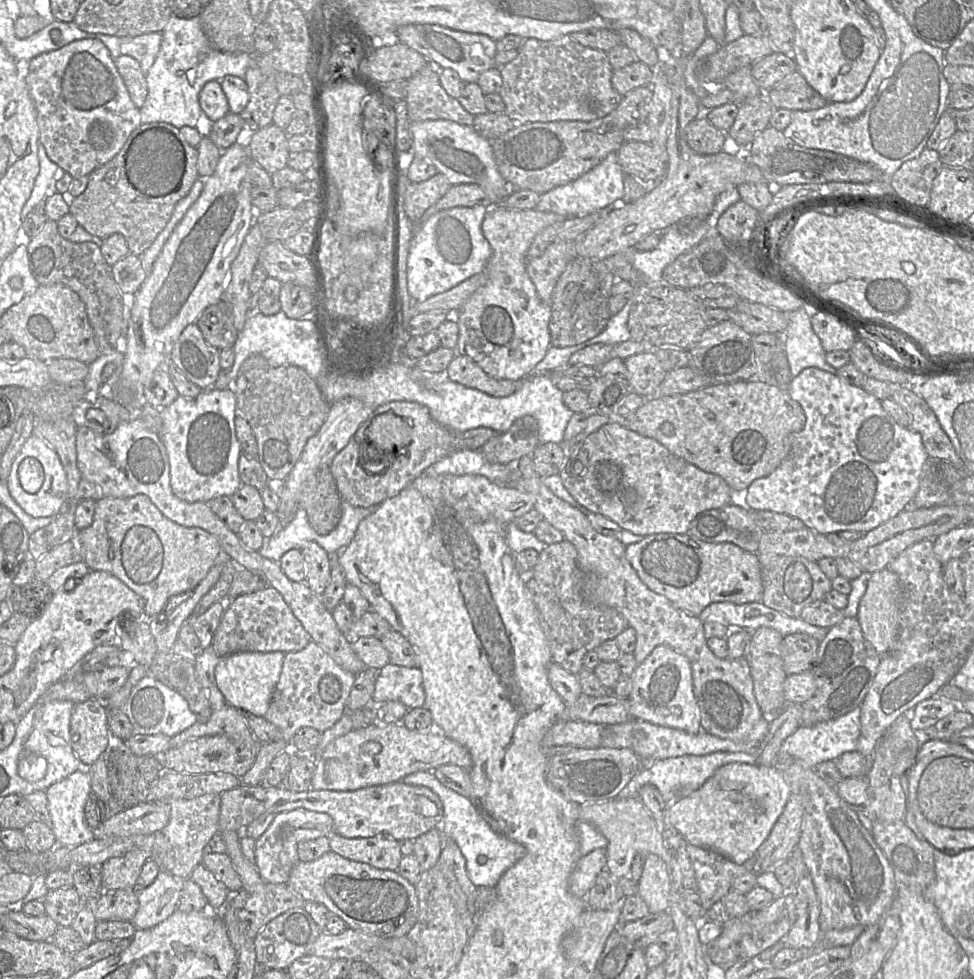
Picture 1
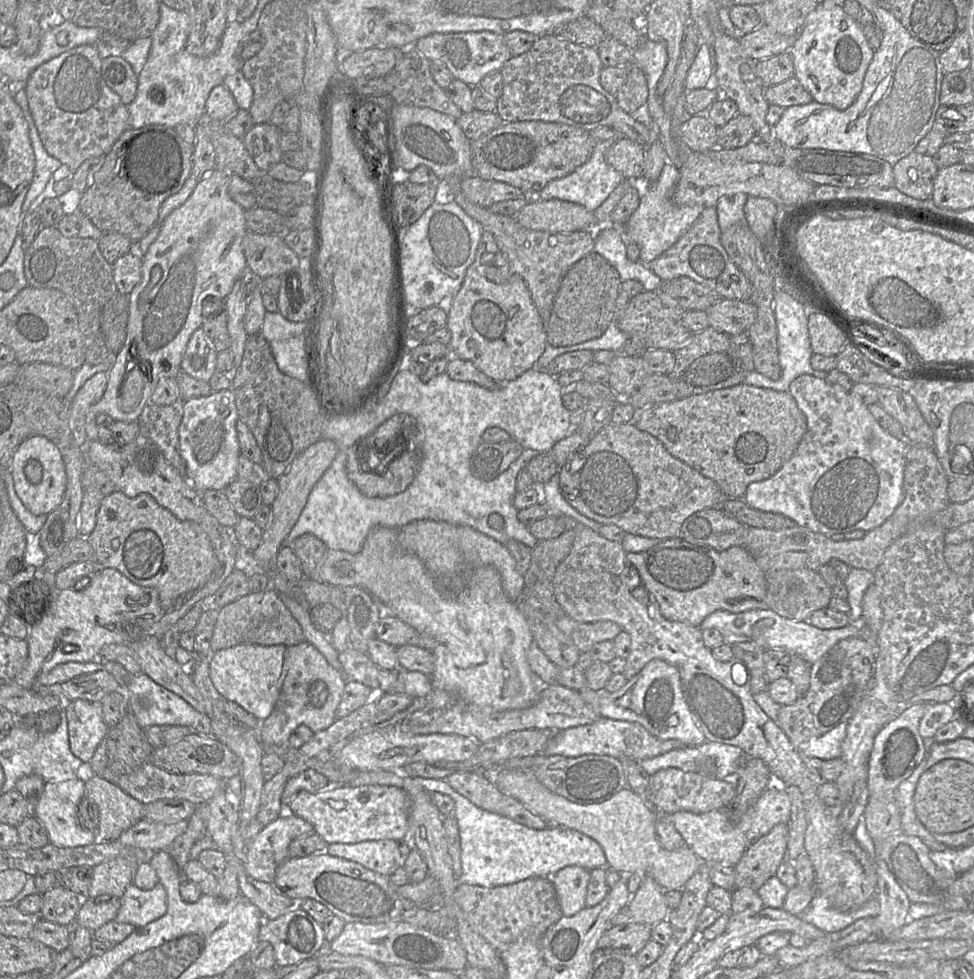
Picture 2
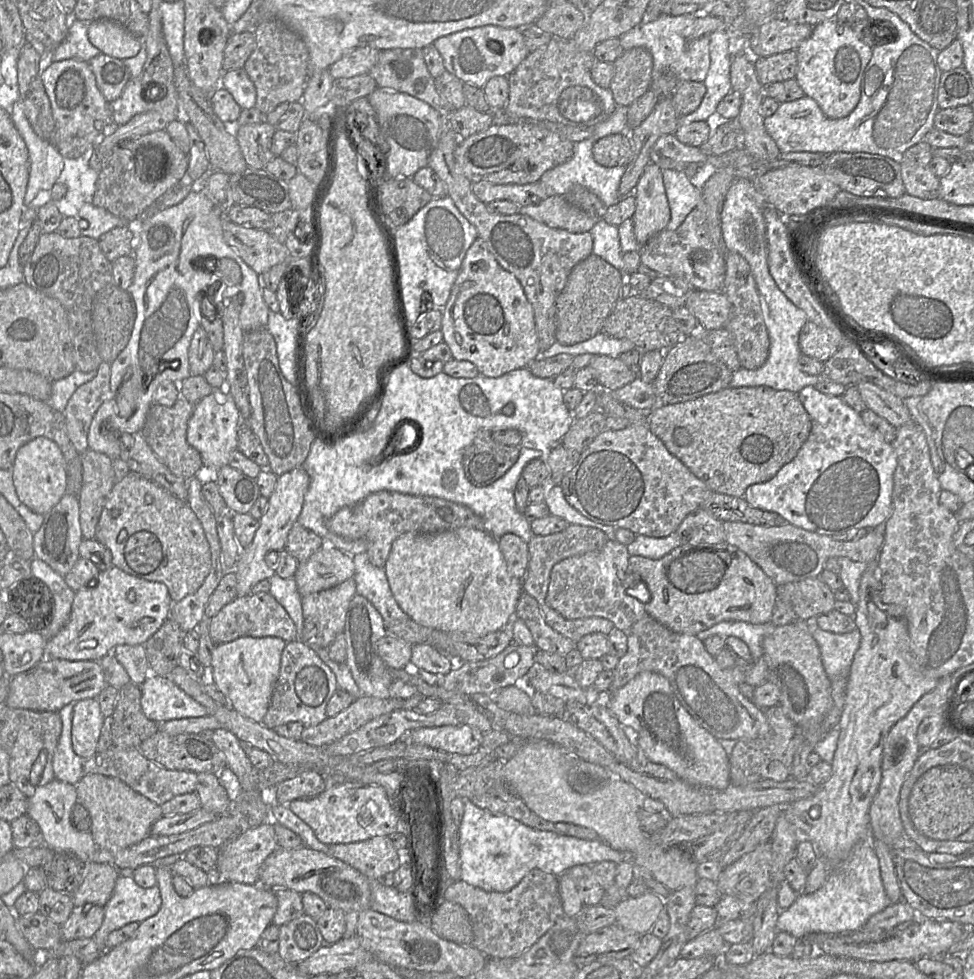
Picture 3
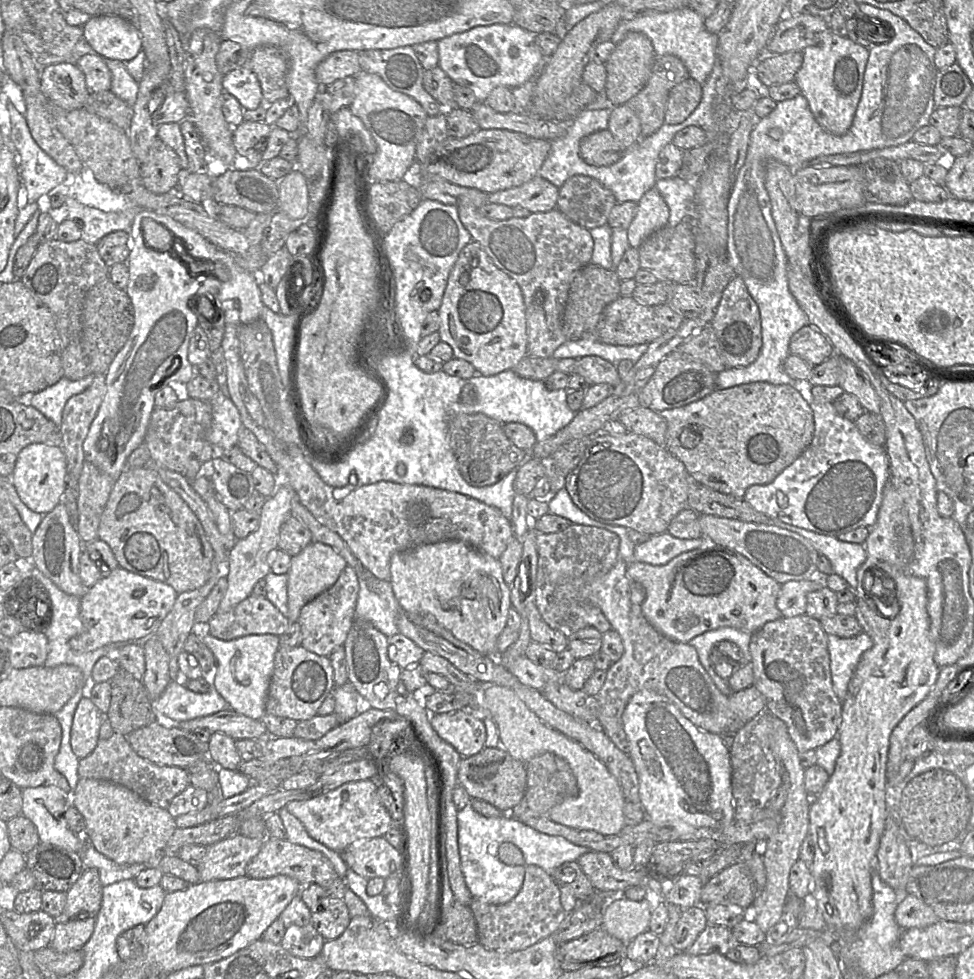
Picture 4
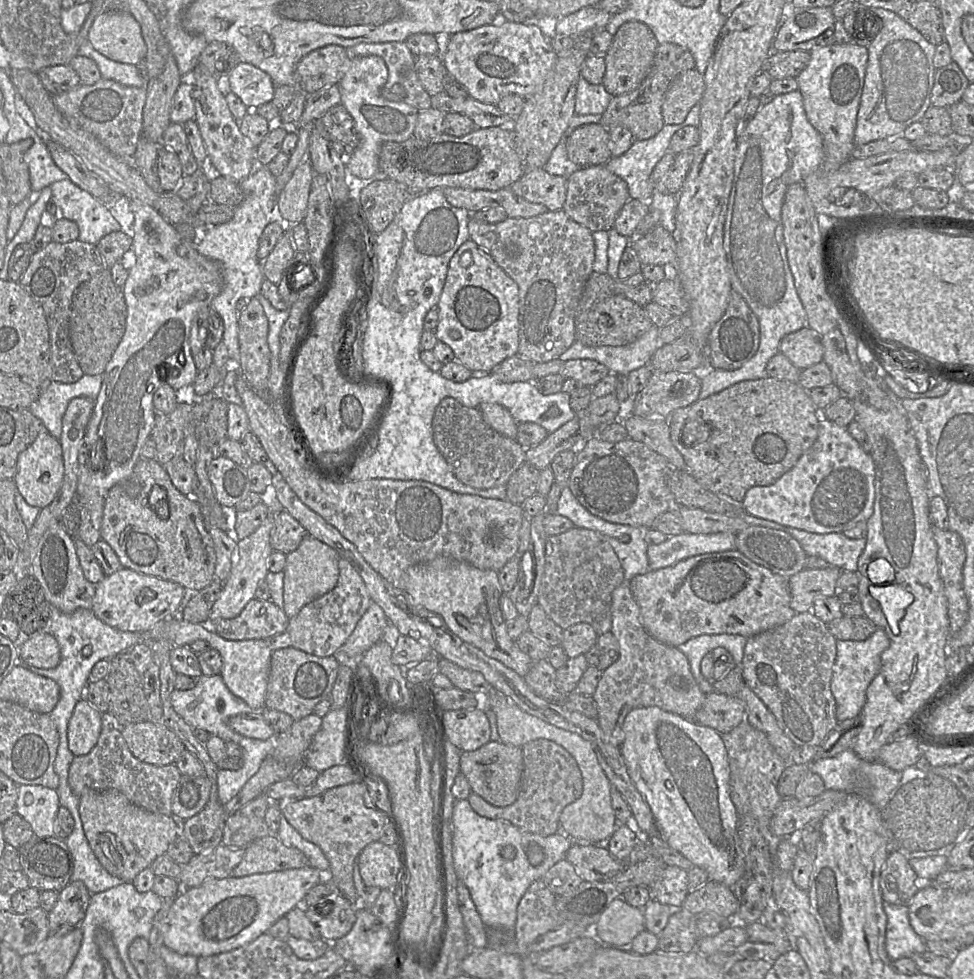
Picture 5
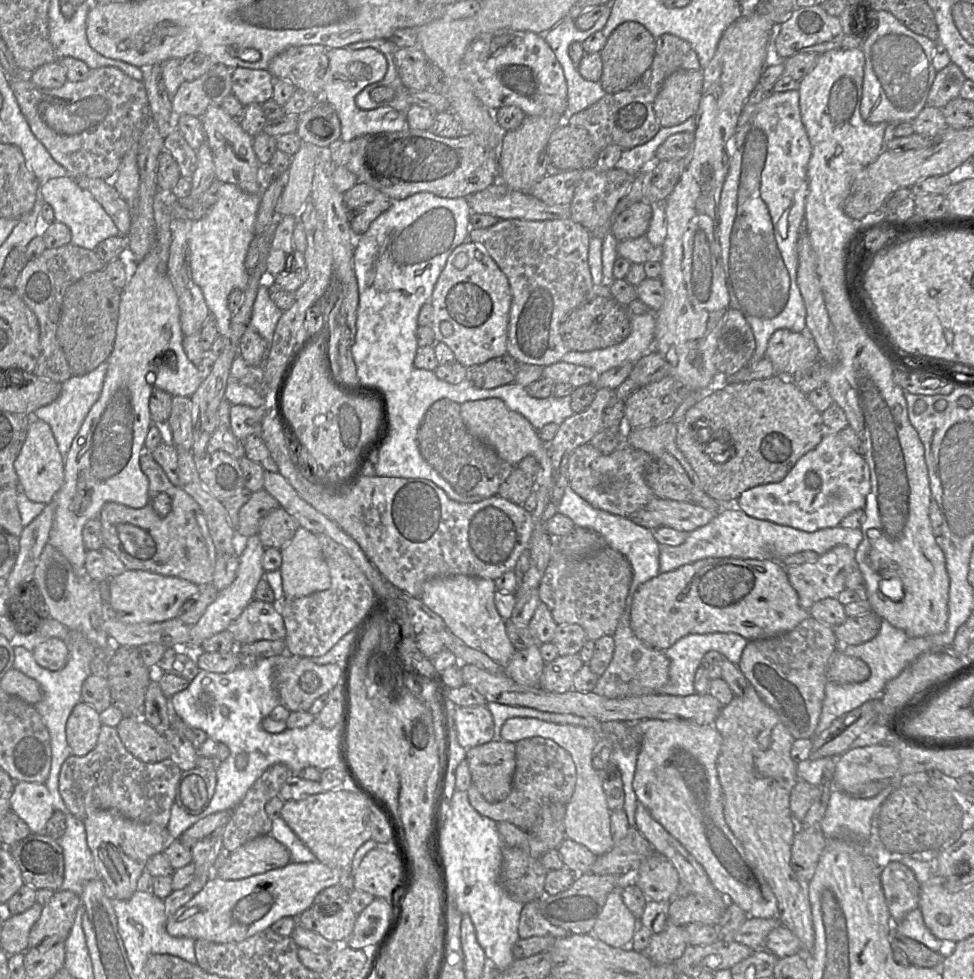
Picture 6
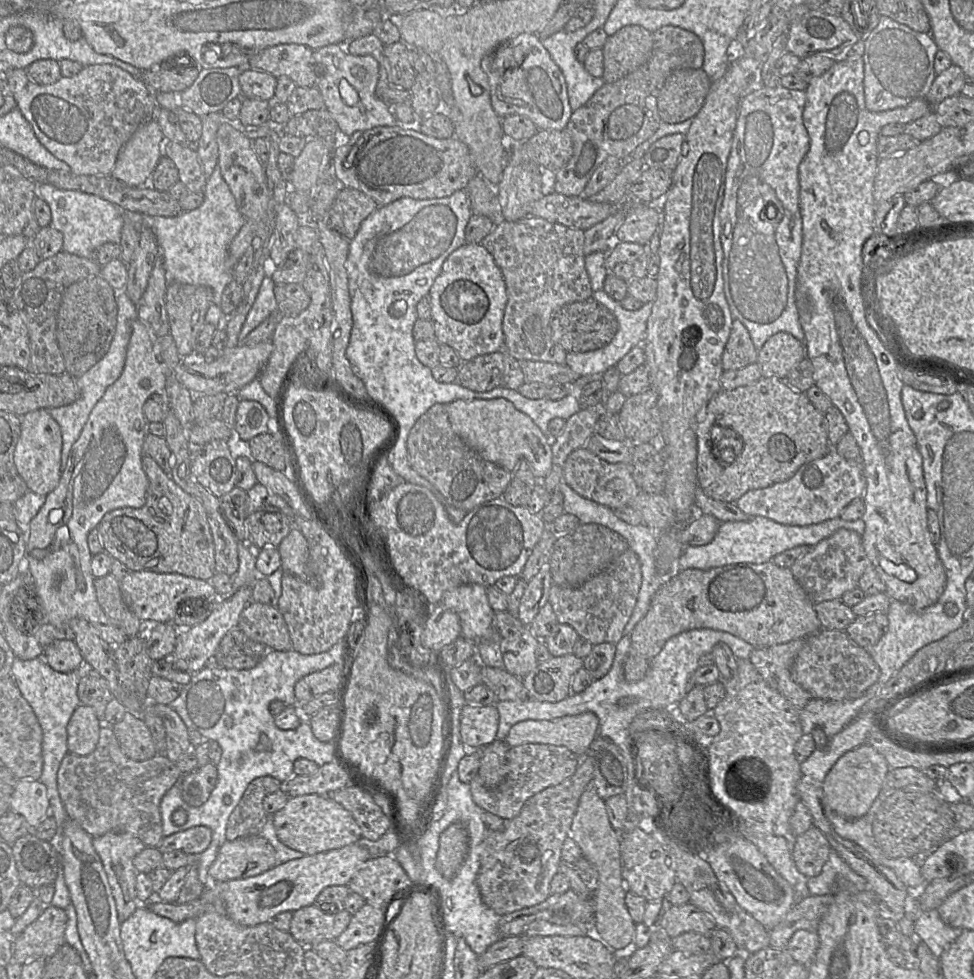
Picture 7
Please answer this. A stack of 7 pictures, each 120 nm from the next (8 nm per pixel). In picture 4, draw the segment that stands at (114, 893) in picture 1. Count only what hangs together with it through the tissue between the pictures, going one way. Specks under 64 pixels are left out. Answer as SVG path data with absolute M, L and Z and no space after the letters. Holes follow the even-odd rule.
M96 917L57 920L49 947L59 953L81 950L94 932Z

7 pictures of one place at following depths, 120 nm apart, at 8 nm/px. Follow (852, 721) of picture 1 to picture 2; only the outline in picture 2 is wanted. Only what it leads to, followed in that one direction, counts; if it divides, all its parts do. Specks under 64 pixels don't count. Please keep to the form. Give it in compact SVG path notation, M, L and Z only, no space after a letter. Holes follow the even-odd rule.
M842 722L832 730L818 737L811 737L797 748L804 759L817 757L821 760L839 758L842 742L846 736L847 722Z

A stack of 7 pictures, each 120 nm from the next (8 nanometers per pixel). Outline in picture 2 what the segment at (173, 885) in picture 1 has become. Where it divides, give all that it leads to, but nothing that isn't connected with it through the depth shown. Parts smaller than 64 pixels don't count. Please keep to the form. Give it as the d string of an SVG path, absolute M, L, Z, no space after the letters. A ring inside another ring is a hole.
M132 882L121 897L121 907L114 920L139 928L162 917L167 908L167 893L160 882L149 890L140 889Z

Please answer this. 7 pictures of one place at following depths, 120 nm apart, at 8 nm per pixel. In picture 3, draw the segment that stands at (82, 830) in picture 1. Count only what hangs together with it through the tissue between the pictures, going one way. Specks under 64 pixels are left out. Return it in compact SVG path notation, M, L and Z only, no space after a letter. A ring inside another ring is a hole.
M53 779L39 787L34 795L28 798L27 815L40 826L44 837L44 845L57 853L70 853L87 862L88 858L99 847L95 843L91 832L81 832L72 825L70 815L76 802L76 785Z

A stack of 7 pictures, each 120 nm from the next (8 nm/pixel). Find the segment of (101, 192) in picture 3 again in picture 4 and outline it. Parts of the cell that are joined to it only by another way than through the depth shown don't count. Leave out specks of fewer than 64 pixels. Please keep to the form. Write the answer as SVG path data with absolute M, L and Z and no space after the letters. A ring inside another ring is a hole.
M159 138L152 144L147 158L140 164L141 179L145 187L155 194L176 191L181 179L188 173L187 170L181 168L178 154Z

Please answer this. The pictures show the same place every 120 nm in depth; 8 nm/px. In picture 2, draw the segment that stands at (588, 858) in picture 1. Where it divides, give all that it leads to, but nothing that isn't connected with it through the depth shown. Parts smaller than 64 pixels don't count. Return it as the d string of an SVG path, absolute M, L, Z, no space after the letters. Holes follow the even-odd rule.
M566 866L551 877L562 916L570 917L585 904L590 871L579 866Z

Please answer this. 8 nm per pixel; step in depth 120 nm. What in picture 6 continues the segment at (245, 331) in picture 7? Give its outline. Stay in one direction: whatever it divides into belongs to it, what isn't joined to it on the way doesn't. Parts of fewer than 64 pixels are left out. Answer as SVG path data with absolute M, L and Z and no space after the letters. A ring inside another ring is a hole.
M260 285L248 327L257 331L267 342L263 362L267 359L276 325L283 311L271 300L268 287Z

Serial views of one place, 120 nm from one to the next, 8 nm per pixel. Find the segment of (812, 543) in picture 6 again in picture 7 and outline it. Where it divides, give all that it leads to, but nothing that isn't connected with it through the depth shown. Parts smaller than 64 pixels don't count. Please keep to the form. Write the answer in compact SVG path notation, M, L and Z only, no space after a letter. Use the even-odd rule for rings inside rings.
M760 516L749 517L742 521L722 522L710 543L696 547L685 547L673 572L686 569L709 570L738 563L761 564L772 562L776 555L786 550L798 546L814 546L841 528L852 530L862 536L865 531L865 524L862 519L858 519L857 523L854 523L842 520L839 517L828 522L824 521L808 526L783 525Z

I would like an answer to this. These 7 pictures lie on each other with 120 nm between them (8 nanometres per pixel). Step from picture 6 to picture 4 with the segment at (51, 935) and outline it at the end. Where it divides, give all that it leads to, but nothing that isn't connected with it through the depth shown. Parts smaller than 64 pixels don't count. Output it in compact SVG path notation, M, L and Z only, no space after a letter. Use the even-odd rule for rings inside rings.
M85 869L79 879L66 892L66 905L62 918L56 920L70 920L79 918L85 920L88 917L96 917L102 903L103 886L100 881L99 873L96 869Z

